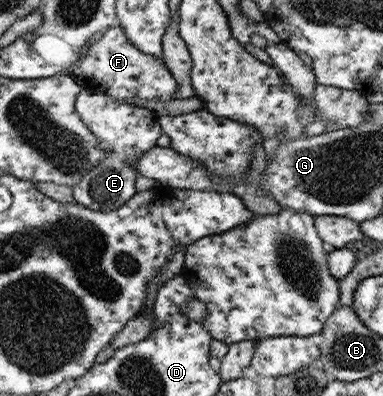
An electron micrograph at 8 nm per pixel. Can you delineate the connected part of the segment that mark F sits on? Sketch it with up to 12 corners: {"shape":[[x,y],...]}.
{"shape":[[121,26],[69,72],[82,91],[133,104],[170,101],[165,59],[143,53]]}

